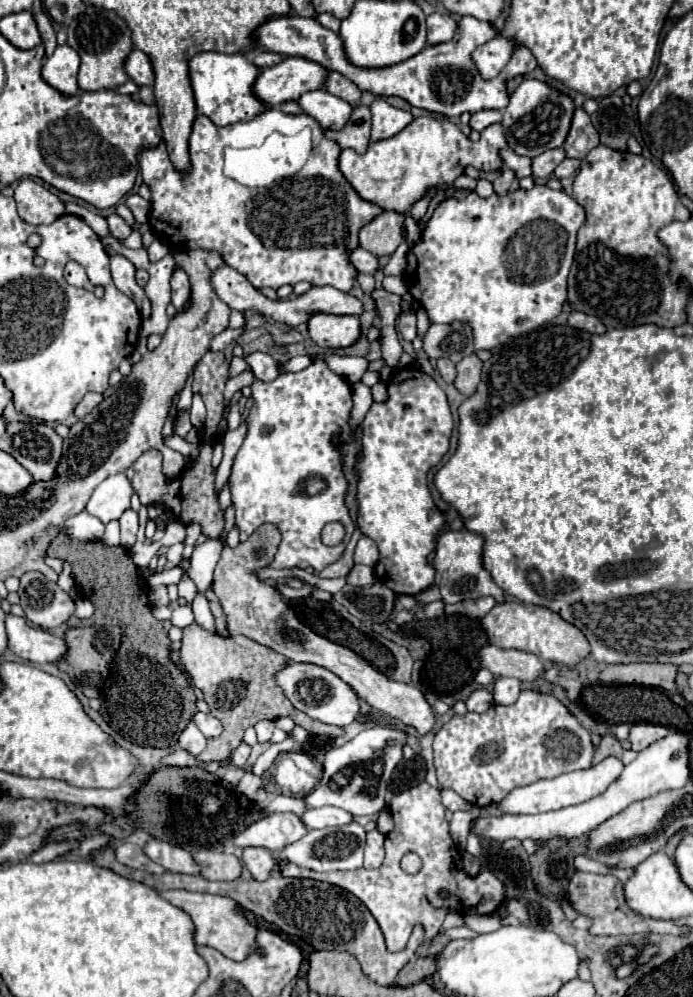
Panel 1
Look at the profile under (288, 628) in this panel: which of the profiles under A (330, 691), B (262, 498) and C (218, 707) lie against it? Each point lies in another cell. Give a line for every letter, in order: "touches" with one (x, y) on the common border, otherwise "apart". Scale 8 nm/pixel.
A: touches (328, 670)
B: touches (270, 524)
C: touches (260, 644)

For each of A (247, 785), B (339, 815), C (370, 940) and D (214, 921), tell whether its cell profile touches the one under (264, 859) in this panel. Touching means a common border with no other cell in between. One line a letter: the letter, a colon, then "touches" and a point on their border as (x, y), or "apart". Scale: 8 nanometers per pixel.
A: apart
B: apart
C: touches (259, 880)
D: apart

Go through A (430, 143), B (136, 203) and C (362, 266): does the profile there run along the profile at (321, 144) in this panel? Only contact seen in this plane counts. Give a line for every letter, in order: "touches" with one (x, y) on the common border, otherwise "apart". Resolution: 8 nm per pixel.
A: touches (352, 186)
B: touches (149, 212)
C: touches (350, 262)

